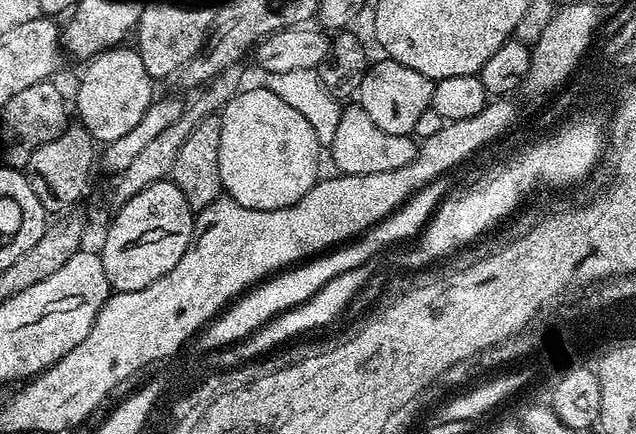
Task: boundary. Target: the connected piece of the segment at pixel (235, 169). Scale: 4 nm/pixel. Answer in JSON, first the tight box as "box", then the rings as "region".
{"box":[220,87,322,209],"region":[[[267,87],[247,89],[228,100],[220,117],[223,192],[242,207],[251,209],[285,209],[297,205],[321,176],[322,146],[314,135],[314,127]]]}

